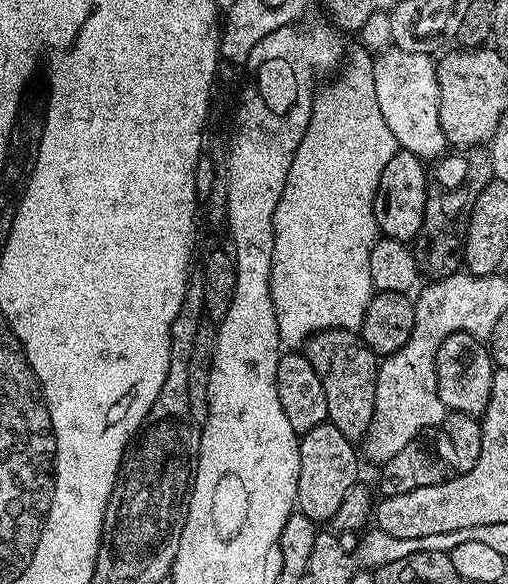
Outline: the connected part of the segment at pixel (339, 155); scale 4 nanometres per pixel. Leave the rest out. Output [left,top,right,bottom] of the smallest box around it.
[269,47,399,350]

